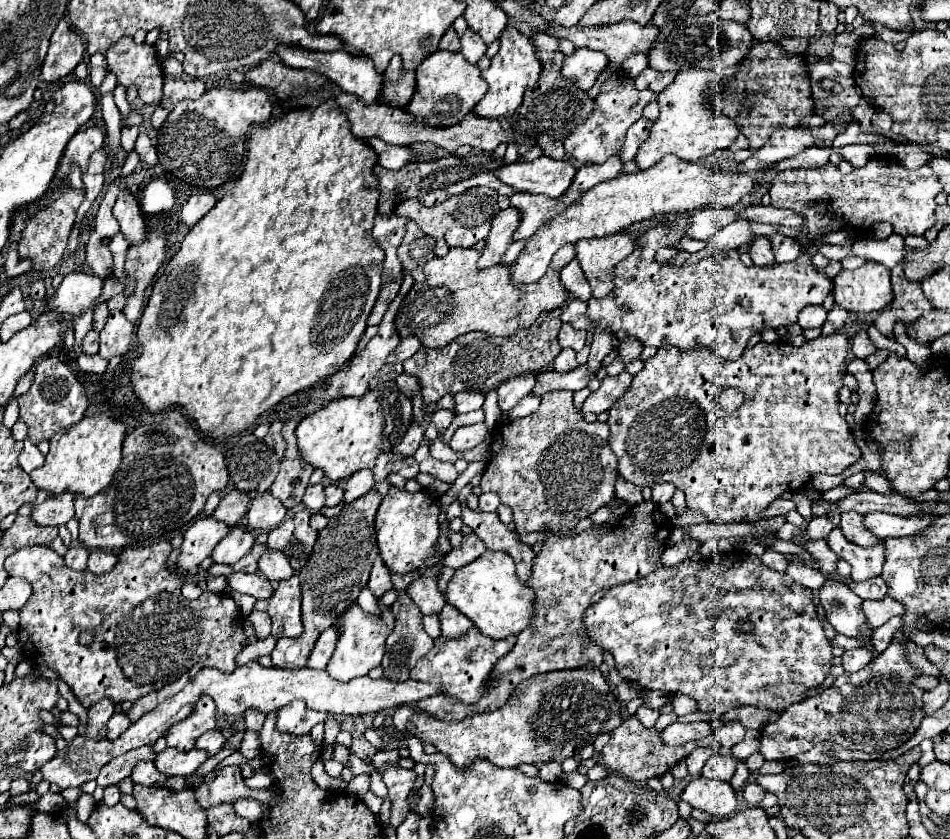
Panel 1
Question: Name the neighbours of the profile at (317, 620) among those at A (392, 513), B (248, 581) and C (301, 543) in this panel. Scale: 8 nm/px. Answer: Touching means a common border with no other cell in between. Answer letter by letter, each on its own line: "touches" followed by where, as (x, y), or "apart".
A: touches (375, 529)
B: apart
C: touches (310, 554)

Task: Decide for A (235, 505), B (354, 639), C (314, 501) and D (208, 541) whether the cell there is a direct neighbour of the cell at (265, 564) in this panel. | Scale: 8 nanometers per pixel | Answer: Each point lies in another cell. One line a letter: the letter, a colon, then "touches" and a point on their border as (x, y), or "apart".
A: apart
B: apart
C: apart
D: apart

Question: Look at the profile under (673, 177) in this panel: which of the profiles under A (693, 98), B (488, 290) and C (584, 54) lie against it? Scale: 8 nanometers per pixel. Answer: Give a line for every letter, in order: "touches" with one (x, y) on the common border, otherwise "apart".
A: touches (673, 156)
B: touches (544, 272)
C: apart

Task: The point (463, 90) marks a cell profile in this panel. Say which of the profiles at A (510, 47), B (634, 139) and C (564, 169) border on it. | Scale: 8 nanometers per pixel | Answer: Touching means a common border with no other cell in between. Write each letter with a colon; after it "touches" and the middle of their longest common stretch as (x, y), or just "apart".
A: touches (486, 90)
B: apart
C: apart

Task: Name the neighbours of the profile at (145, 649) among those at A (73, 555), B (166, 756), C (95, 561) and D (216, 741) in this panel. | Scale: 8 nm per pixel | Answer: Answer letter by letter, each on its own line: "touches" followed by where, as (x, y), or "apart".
A: touches (69, 567)
B: apart
C: touches (105, 571)
D: apart

